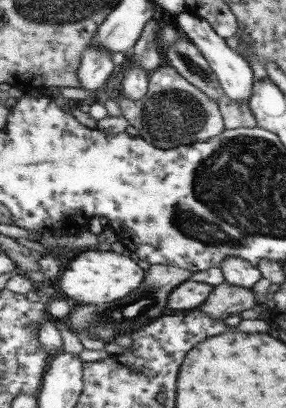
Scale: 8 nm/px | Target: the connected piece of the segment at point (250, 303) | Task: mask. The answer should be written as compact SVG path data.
M224 282L222 285L215 286L211 296L207 297L206 305L202 305L200 309L204 309L213 318L226 319L230 315L254 307L256 307L255 297L251 290Z

